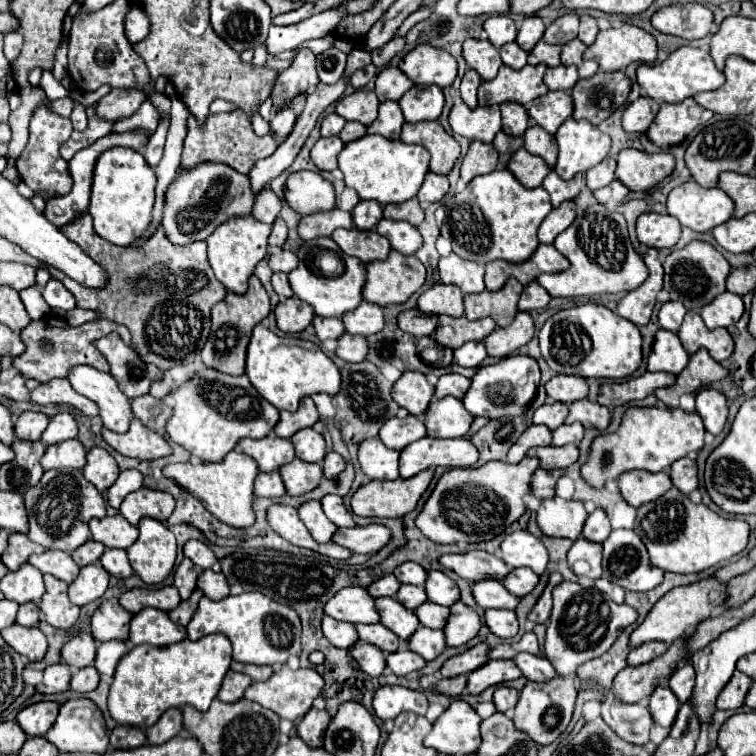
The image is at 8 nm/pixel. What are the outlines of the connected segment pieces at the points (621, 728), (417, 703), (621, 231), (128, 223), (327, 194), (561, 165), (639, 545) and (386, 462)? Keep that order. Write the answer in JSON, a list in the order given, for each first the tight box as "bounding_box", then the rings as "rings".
[{"bounding_box":[601,692,653,746],"rings":[[[607,692],[601,706],[601,718],[625,742],[637,746],[649,744],[653,720],[645,704],[623,704],[613,696],[613,692]]]},{"bounding_box":[373,686,427,720],"rings":[[[383,686],[375,692],[373,708],[375,708],[377,718],[381,720],[397,718],[401,712],[425,714],[427,698],[423,692],[415,692],[403,686]]]},{"bounding_box":[537,204,647,296],"rings":[[[593,204],[579,210],[573,224],[557,236],[553,246],[569,260],[569,270],[561,274],[541,274],[537,282],[551,296],[593,296],[607,292],[629,292],[635,290],[647,278],[647,266],[635,252],[625,218],[619,212],[607,210],[603,204]]]},{"bounding_box":[89,148,157,246],"rings":[[[109,148],[103,152],[93,170],[89,214],[93,216],[95,232],[117,246],[129,246],[143,236],[151,224],[151,210],[155,202],[157,176],[145,162],[143,154],[131,148]]]},{"bounding_box":[285,170,335,216],"rings":[[[301,170],[289,174],[285,182],[285,200],[301,216],[315,214],[335,206],[335,188],[321,174]]]},{"bounding_box":[555,118,611,180],"rings":[[[567,118],[559,126],[555,140],[559,144],[555,172],[563,180],[571,180],[575,174],[597,166],[603,158],[607,158],[611,148],[611,138],[587,120]]]},{"bounding_box":[603,528,663,592],"rings":[[[619,528],[619,530],[613,530],[609,534],[609,538],[603,542],[603,578],[607,578],[609,582],[613,582],[625,590],[645,592],[645,590],[651,590],[661,584],[663,570],[651,564],[645,544],[633,530]]]},{"bounding_box":[359,438,399,480],"rings":[[[379,438],[363,440],[359,446],[359,466],[371,480],[397,480],[399,452],[385,448]]]}]

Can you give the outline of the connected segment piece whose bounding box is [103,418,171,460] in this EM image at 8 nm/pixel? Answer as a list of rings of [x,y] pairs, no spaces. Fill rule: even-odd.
[[[131,418],[131,426],[123,434],[103,428],[103,438],[119,454],[129,456],[129,458],[155,460],[155,458],[171,454],[171,446],[167,444],[167,440],[161,434],[143,426],[137,418]]]

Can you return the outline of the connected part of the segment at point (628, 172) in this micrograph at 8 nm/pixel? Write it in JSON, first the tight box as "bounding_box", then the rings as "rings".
{"bounding_box":[615,150,675,190],"rings":[[[621,150],[617,156],[615,178],[629,190],[651,190],[675,168],[675,158],[669,152],[647,154],[641,150]]]}

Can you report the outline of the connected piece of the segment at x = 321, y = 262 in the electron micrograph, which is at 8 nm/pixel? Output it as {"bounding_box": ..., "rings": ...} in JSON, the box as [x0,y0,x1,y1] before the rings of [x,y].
{"bounding_box":[289,236,365,316],"rings":[[[329,236],[305,242],[297,256],[299,266],[289,272],[289,284],[297,298],[313,306],[317,316],[343,316],[345,312],[359,306],[365,284],[365,264],[361,260],[341,252],[341,248]]]}

